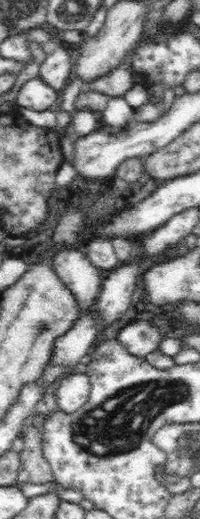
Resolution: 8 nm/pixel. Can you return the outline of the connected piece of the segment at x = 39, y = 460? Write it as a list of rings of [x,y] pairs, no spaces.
[[[44,415],[35,418],[31,427],[22,436],[24,448],[19,453],[18,487],[27,483],[41,484],[53,480],[51,466],[45,461],[41,451],[41,423],[43,423],[43,418]]]

